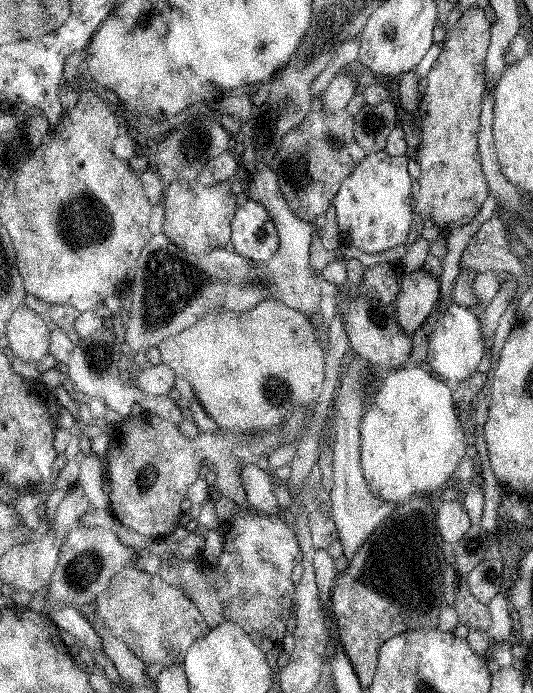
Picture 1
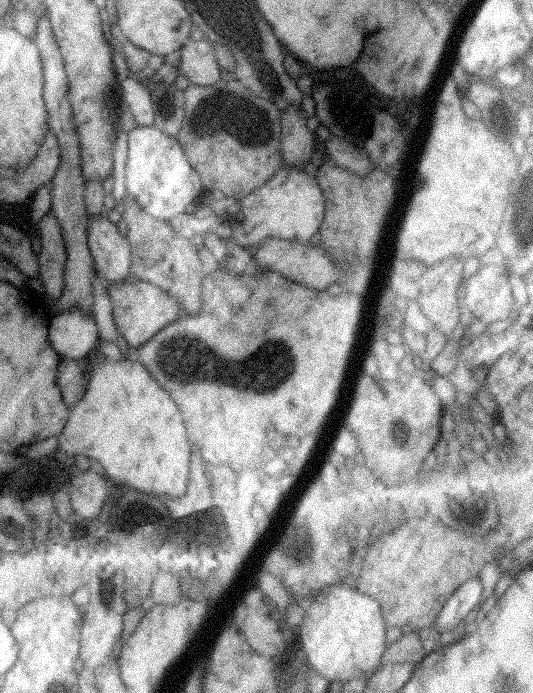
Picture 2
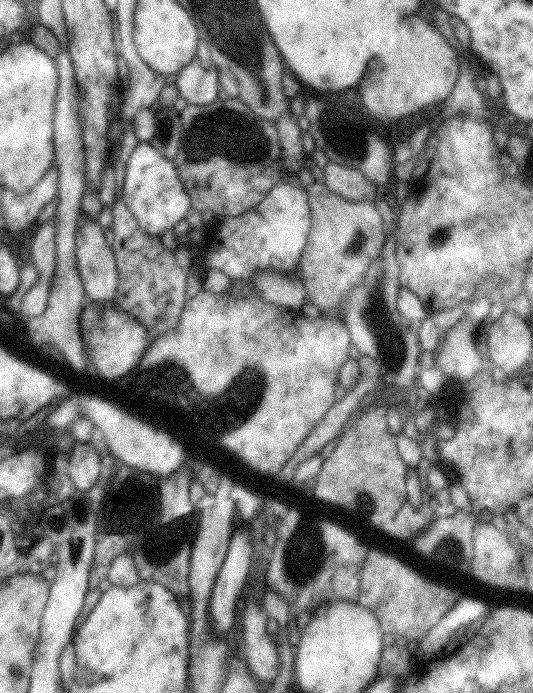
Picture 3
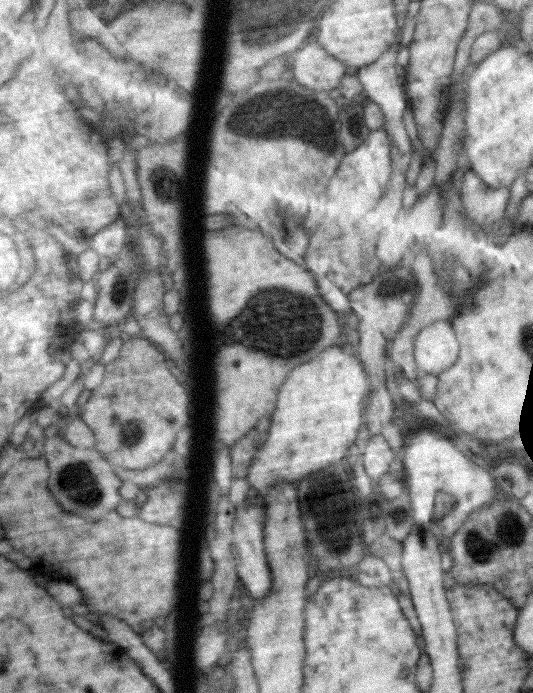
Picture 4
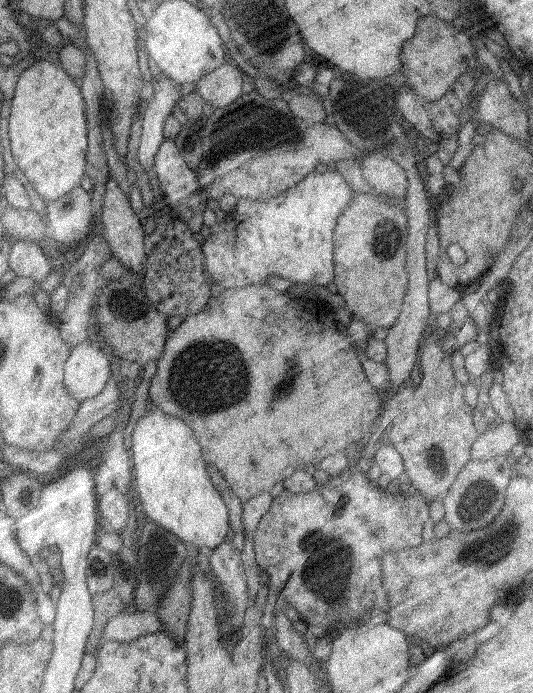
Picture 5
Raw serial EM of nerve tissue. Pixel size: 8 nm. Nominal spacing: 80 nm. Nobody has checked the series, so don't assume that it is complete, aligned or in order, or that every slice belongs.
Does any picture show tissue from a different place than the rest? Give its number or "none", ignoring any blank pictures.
none

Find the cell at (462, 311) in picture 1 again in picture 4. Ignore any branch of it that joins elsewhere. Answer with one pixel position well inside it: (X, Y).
(437, 346)

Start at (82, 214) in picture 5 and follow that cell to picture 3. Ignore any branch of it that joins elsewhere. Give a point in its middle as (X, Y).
(21, 212)

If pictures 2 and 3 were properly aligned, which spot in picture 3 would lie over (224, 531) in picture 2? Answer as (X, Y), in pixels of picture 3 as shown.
(160, 511)

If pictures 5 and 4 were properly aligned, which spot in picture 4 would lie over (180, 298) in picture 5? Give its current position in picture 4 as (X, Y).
(342, 277)

